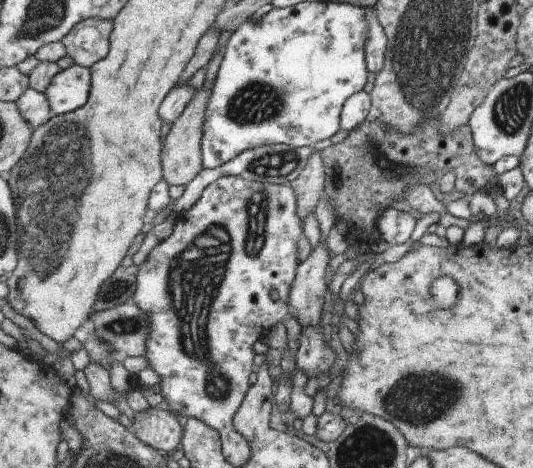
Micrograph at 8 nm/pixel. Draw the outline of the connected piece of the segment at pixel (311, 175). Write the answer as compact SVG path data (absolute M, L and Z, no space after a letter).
M312 150L312 154L306 160L306 166L298 174L295 180L289 183L296 196L296 214L300 223L308 214L315 210L316 202L320 200L324 190L324 168L322 168L322 156L320 151Z

